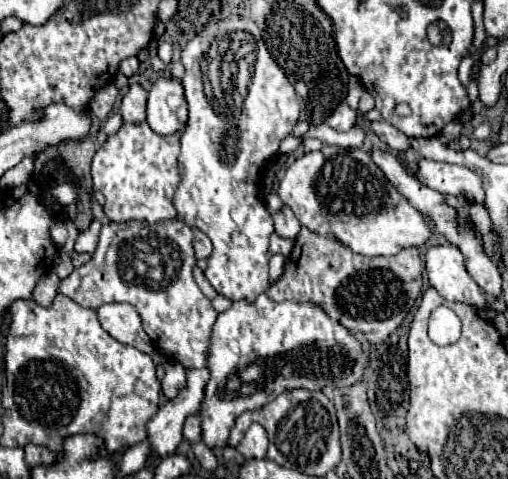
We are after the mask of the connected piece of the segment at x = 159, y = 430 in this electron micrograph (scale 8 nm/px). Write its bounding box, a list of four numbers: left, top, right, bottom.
[145,370,209,458]

